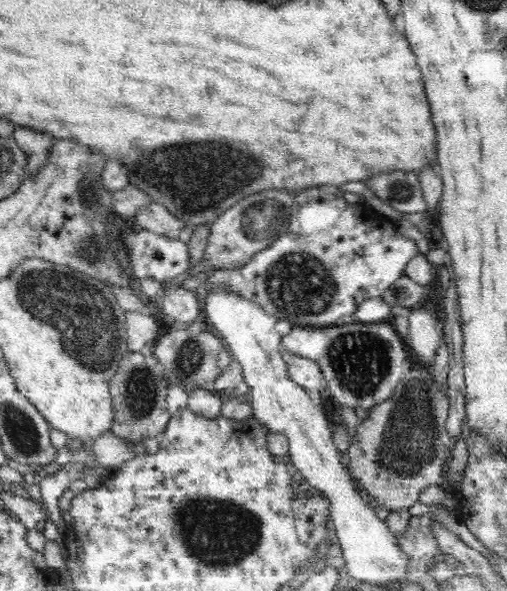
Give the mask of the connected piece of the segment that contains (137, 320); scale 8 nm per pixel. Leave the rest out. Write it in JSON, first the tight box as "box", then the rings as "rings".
{"box":[126,312,159,352],"rings":[[[128,312],[126,314],[126,328],[128,332],[128,349],[139,352],[149,342],[155,342],[159,336],[157,318],[151,312]]]}

